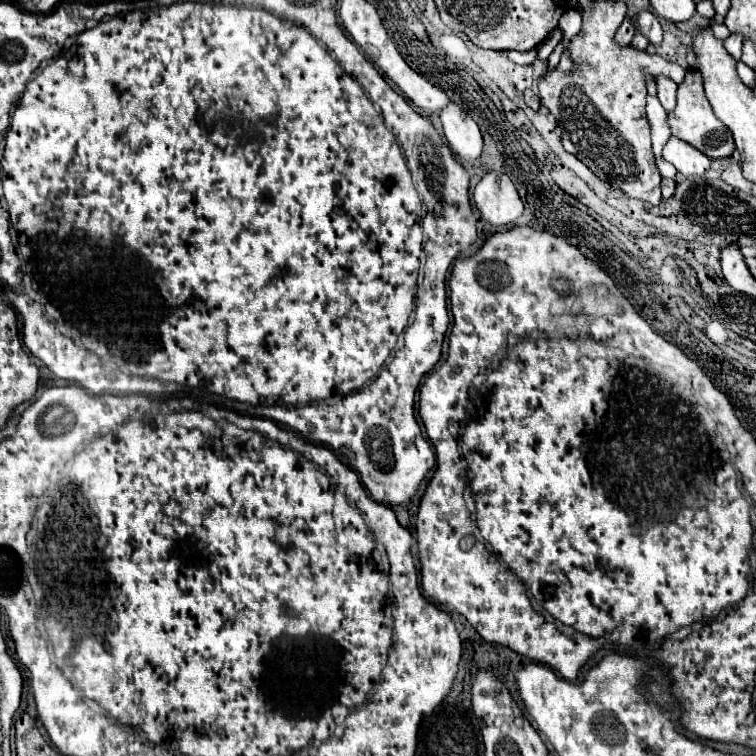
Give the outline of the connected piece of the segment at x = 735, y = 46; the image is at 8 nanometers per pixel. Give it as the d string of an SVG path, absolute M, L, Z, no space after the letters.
M730 34L726 40L724 40L724 48L732 54L734 60L740 60L740 50L742 50L742 36L738 34Z

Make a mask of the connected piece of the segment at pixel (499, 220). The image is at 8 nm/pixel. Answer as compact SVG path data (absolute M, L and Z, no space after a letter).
M486 172L474 188L474 204L480 216L498 228L510 228L522 216L524 204L512 180L502 172Z

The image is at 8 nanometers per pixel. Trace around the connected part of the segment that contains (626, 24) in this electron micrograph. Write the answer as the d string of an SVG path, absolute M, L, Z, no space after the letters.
M626 18L622 24L620 24L620 28L616 30L616 36L614 36L614 40L620 44L620 46L628 46L630 44L630 40L632 40L632 36L634 36L634 26L632 26L632 22Z

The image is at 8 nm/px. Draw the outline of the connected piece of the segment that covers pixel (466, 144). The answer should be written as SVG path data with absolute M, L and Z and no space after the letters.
M452 102L442 110L440 120L444 124L444 136L452 152L460 160L476 164L482 156L482 146L484 146L478 124L470 116L466 116L460 106Z

